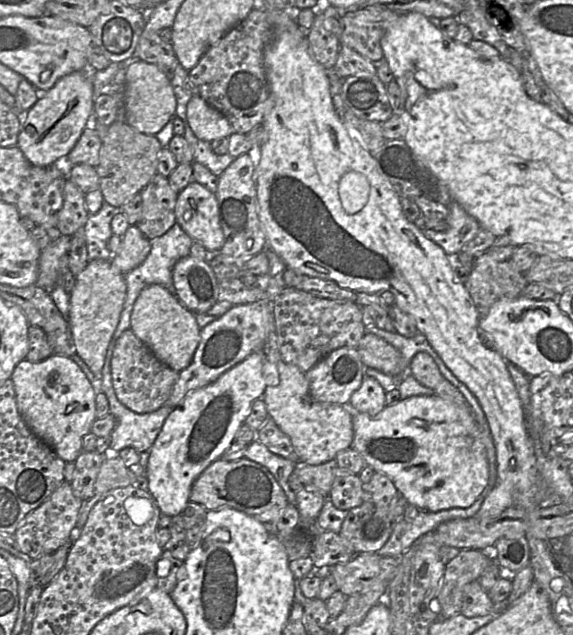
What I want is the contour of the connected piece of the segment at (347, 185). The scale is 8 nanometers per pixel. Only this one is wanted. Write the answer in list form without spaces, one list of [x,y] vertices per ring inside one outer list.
[[[356,171],[345,173],[338,185],[339,198],[348,214],[360,211],[369,199],[370,185],[367,178]]]

